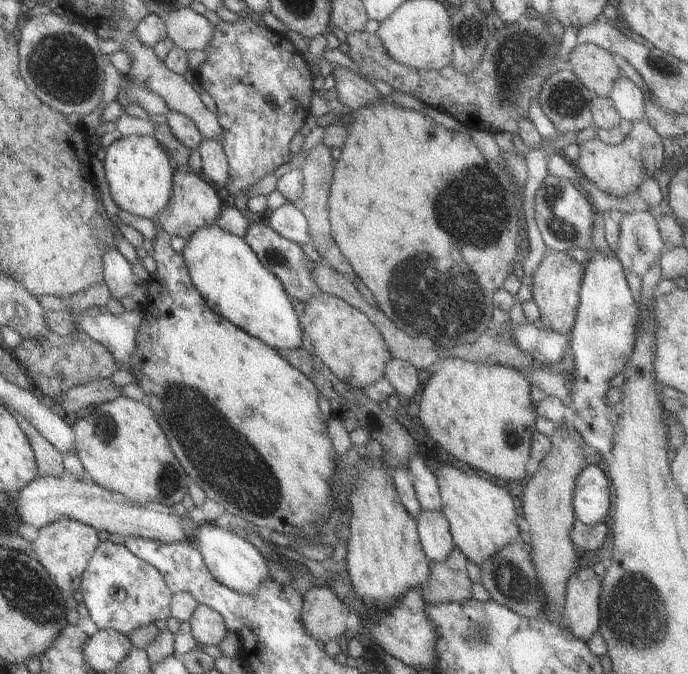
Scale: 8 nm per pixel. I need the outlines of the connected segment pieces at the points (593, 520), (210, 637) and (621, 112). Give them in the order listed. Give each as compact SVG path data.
M587 465L578 474L573 510L576 521L592 527L606 520L612 508L612 492L608 476L597 465Z
M199 605L188 620L189 632L196 643L217 646L224 640L227 629L218 612Z
M622 74L608 96L621 121L634 124L644 116L643 93Z

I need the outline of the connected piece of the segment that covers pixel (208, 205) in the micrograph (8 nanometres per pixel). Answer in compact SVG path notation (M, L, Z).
M176 170L173 177L173 192L170 201L155 218L155 226L170 237L179 236L188 241L197 231L212 227L223 212L226 199L200 174L191 170Z

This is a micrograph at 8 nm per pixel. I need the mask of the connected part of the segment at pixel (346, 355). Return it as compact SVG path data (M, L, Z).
M319 293L307 297L299 322L306 338L314 345L315 356L345 384L358 388L383 377L386 364L393 360L374 324L361 312L336 296Z

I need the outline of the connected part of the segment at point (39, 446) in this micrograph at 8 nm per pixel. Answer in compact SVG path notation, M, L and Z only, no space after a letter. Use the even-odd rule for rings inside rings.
M9 407L6 408L12 412L19 423L20 429L28 438L35 457L39 477L62 477L64 472L66 472L63 466L63 454L48 442L48 440L45 440L36 431L36 428L30 425L30 422L27 422Z

